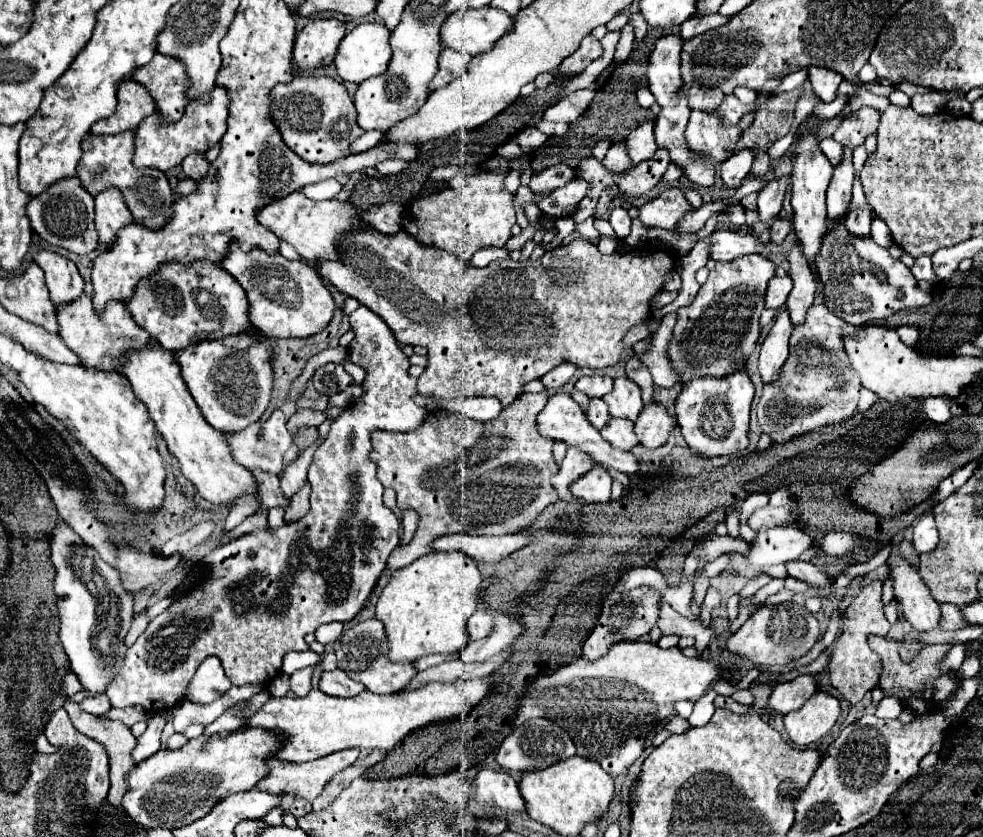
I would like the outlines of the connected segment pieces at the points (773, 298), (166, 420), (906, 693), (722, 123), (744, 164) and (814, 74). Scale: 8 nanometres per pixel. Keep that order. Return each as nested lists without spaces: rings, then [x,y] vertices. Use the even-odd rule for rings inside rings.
[[[789,275],[773,277],[769,287],[767,287],[767,293],[765,293],[765,307],[767,309],[781,309],[781,307],[785,307],[789,291],[791,291],[791,277]]]
[[[147,343],[143,349],[123,353],[119,359],[119,371],[131,381],[137,399],[147,405],[157,431],[169,447],[169,453],[179,461],[181,473],[197,487],[199,495],[211,503],[233,505],[233,501],[243,493],[257,491],[255,477],[249,469],[231,459],[231,451],[227,443],[223,443],[223,435],[203,419],[181,377],[181,365],[175,359],[175,351],[163,349],[157,343]]]
[[[871,635],[867,639],[869,647],[879,655],[881,659],[881,687],[885,689],[885,695],[897,695],[901,699],[903,707],[913,709],[915,713],[927,713],[927,711],[935,711],[935,701],[933,701],[933,681],[941,675],[939,664],[951,649],[950,644],[938,644],[926,646],[919,654],[915,661],[905,663],[899,657],[899,647],[903,645],[903,641],[897,639],[889,639],[889,637],[879,637],[879,635]]]
[[[731,95],[731,99],[727,99],[727,103],[723,103],[723,107],[719,109],[725,109],[725,111],[717,111],[715,115],[703,115],[703,111],[691,111],[691,119],[689,119],[689,125],[687,125],[687,131],[685,131],[685,139],[687,139],[687,145],[691,151],[701,151],[709,157],[713,157],[715,161],[723,161],[729,157],[727,149],[733,149],[739,135],[741,135],[741,129],[737,127],[739,119],[749,113],[751,109],[755,109],[755,105],[743,105],[737,101],[735,95]]]
[[[741,149],[733,153],[727,161],[721,163],[721,179],[727,187],[739,187],[749,175],[751,175],[751,165],[755,161],[755,151],[751,149]]]
[[[811,67],[809,69],[809,81],[813,85],[813,91],[815,95],[829,103],[837,97],[837,87],[839,83],[843,81],[843,75],[831,71],[831,69],[825,69],[825,67]]]

